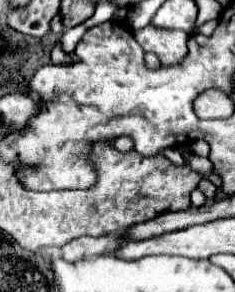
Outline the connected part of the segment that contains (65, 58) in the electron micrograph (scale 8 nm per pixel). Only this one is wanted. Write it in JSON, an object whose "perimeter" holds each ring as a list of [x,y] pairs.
{"perimeter":[[[59,41],[55,43],[55,47],[53,47],[53,51],[51,51],[51,61],[53,61],[55,65],[67,65],[67,63],[73,63],[73,61],[71,61],[71,55],[69,55],[67,51],[61,49],[61,43],[59,43]]]}

